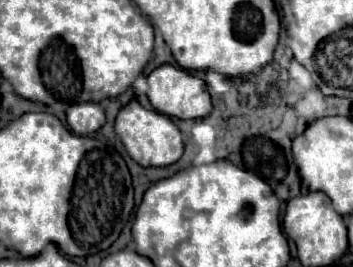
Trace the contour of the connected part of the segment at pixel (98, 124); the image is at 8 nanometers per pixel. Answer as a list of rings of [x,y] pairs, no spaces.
[[[86,102],[86,104],[70,106],[66,110],[66,118],[68,118],[72,132],[76,132],[80,136],[88,136],[88,134],[92,134],[104,126],[106,112],[98,104]]]

